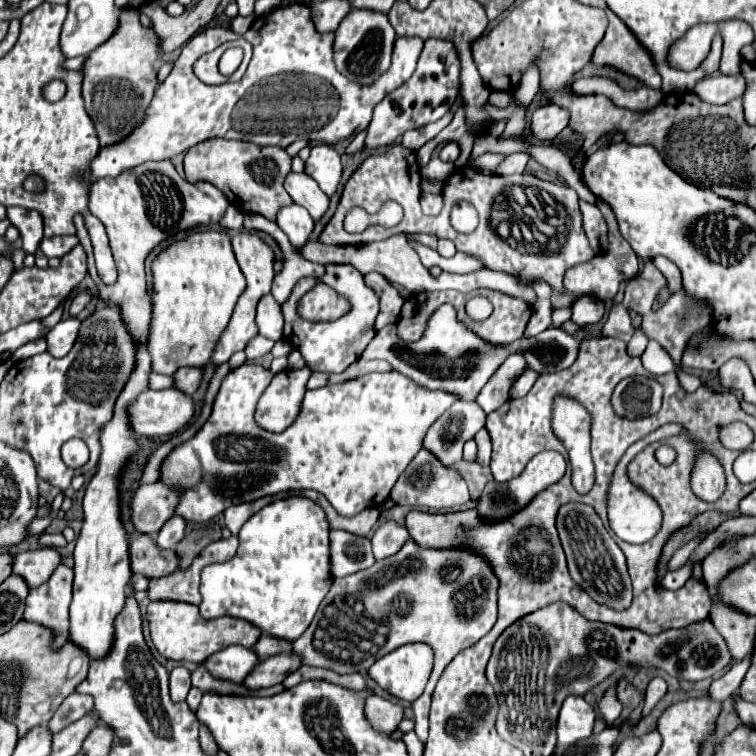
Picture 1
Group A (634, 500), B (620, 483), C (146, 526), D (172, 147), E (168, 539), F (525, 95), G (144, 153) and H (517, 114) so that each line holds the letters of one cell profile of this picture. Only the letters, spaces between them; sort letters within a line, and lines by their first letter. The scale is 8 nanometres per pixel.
A B
C
D G
E
F
H

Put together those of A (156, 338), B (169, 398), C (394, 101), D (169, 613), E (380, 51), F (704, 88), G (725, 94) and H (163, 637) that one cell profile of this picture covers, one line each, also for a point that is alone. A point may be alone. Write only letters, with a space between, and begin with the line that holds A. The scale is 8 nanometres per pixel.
A
B
C
D H
E
F G

